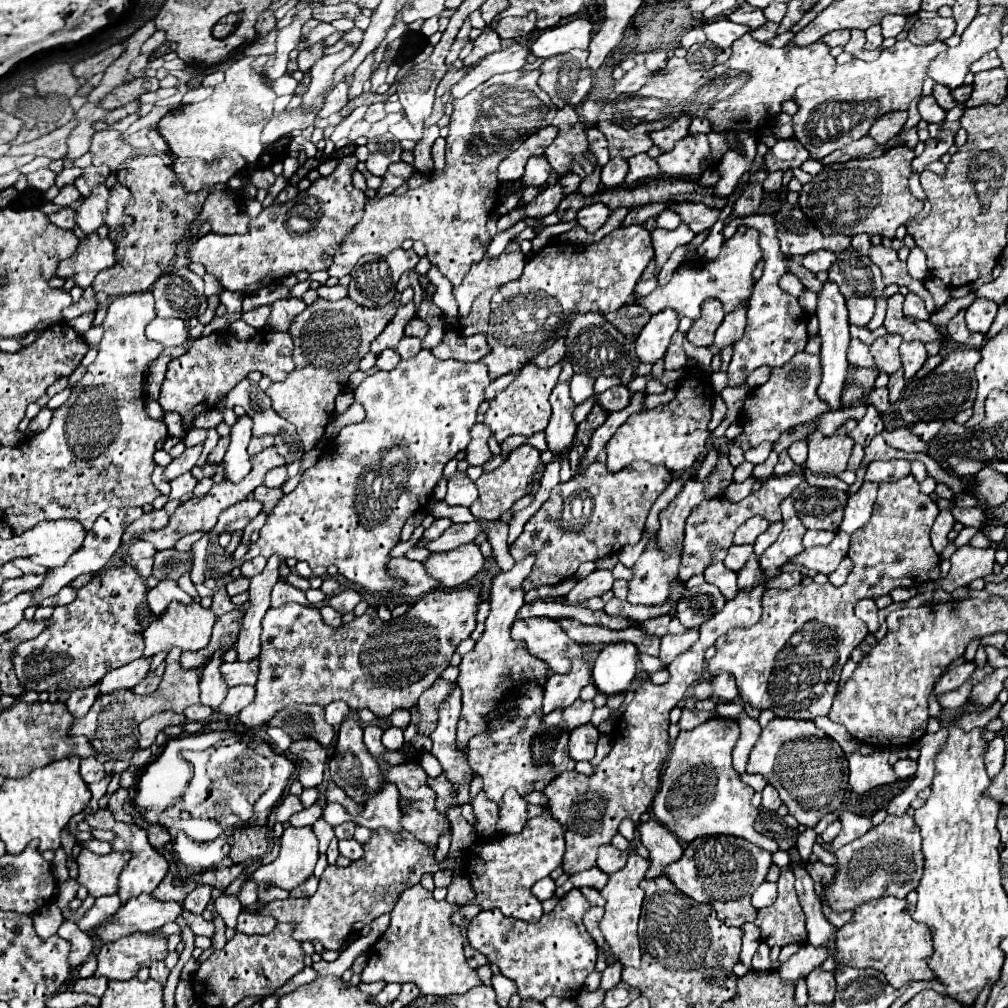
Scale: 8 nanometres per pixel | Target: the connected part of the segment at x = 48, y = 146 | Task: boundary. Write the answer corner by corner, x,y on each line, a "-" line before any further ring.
71,120
69,124
57,128
51,134
45,134
43,138
37,138
35,142
27,142
21,146
11,146
11,150
7,154
13,156
23,156
23,154
33,154
33,156
47,156
47,158
65,158
67,156
67,138
73,132
73,128
77,126
77,120

